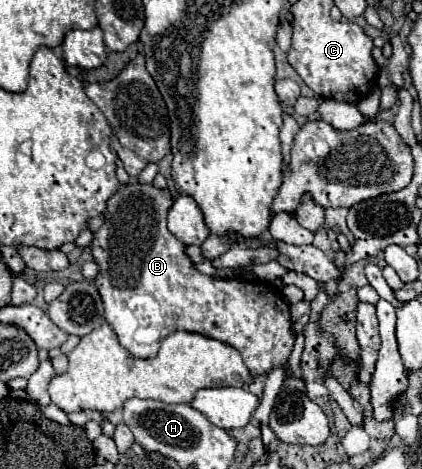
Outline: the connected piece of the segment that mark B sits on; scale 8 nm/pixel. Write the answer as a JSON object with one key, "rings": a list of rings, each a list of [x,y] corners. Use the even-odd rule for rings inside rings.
{"rings":[[[127,184],[111,196],[105,210],[105,224],[95,232],[91,252],[99,264],[97,290],[105,304],[105,320],[119,338],[119,344],[135,358],[153,358],[159,340],[183,330],[215,338],[233,346],[251,376],[287,364],[293,350],[289,306],[279,290],[269,284],[213,280],[195,270],[185,256],[185,246],[167,230],[167,210],[173,196],[151,184]]]}

